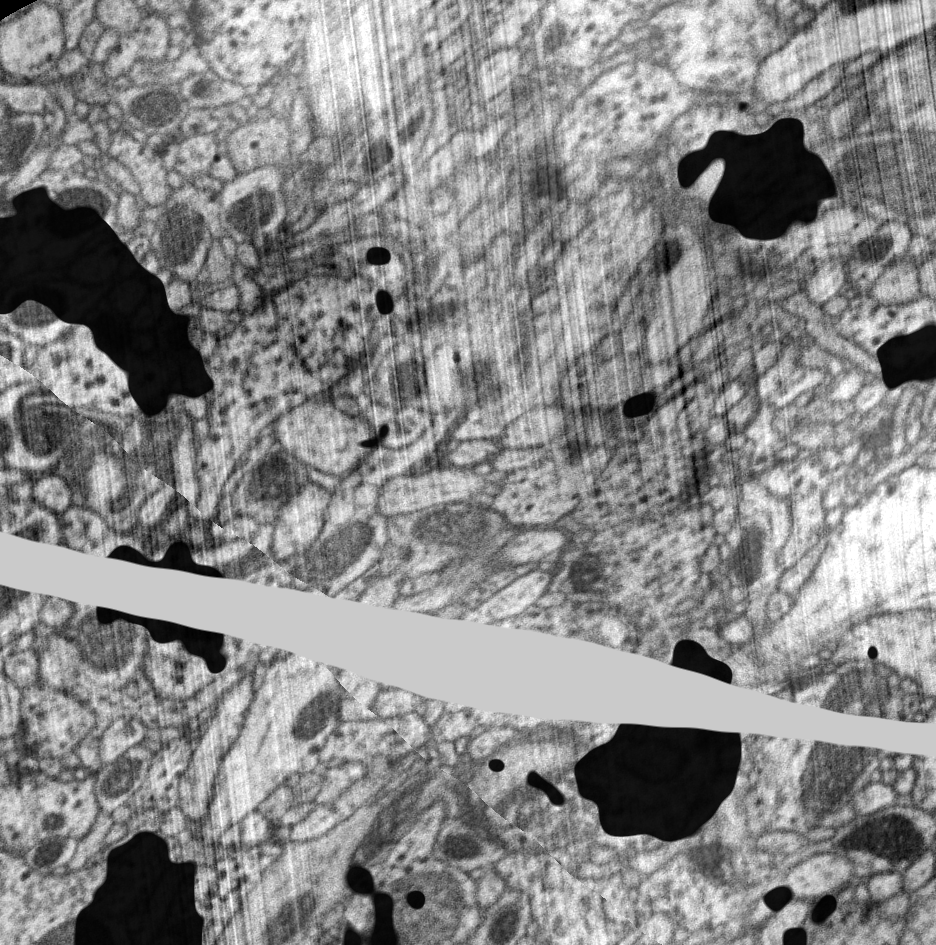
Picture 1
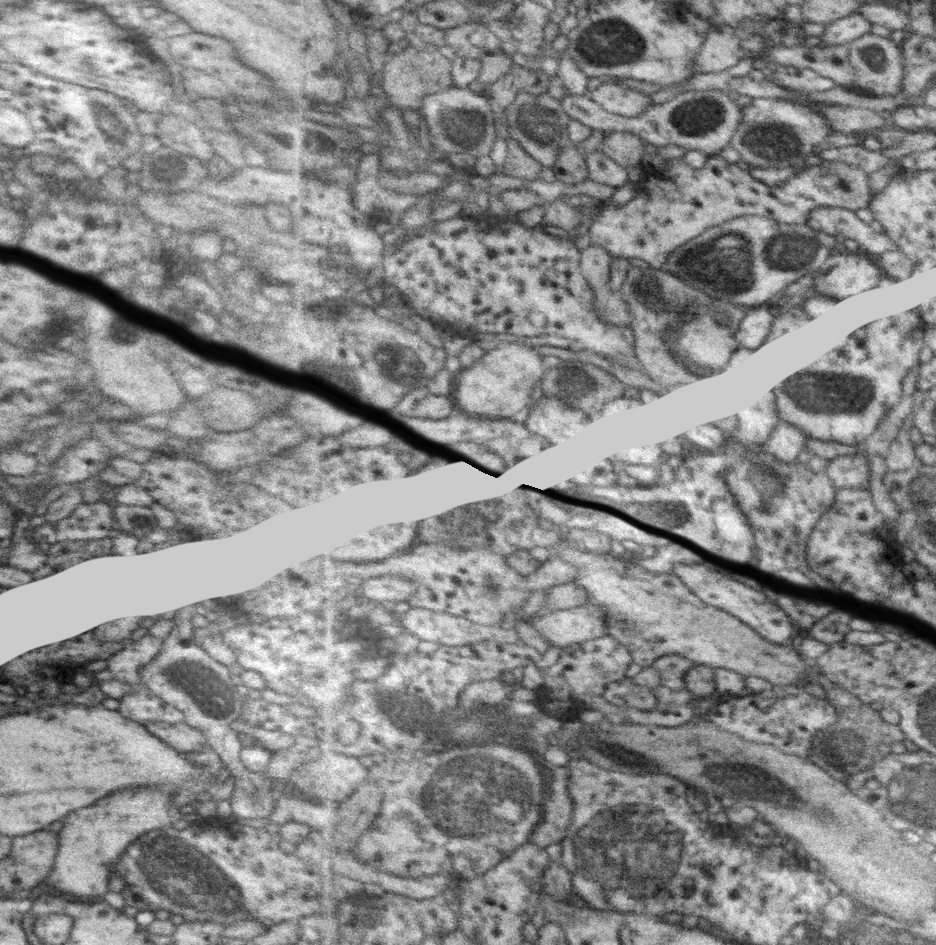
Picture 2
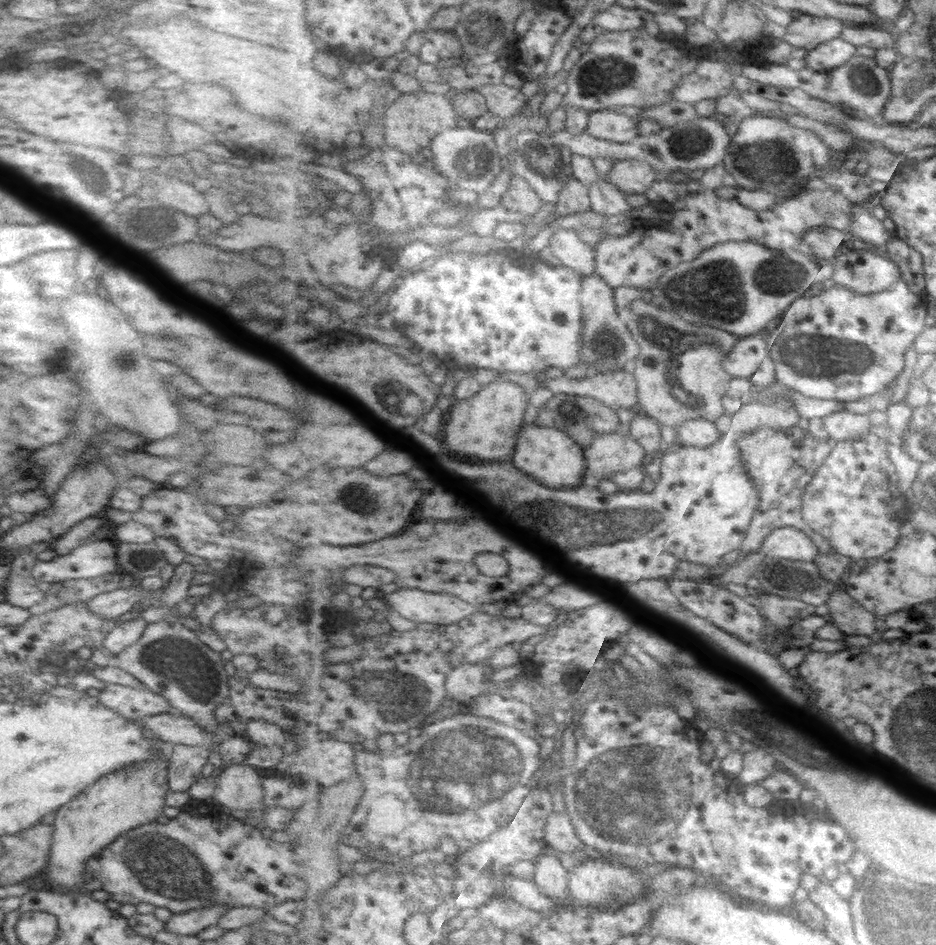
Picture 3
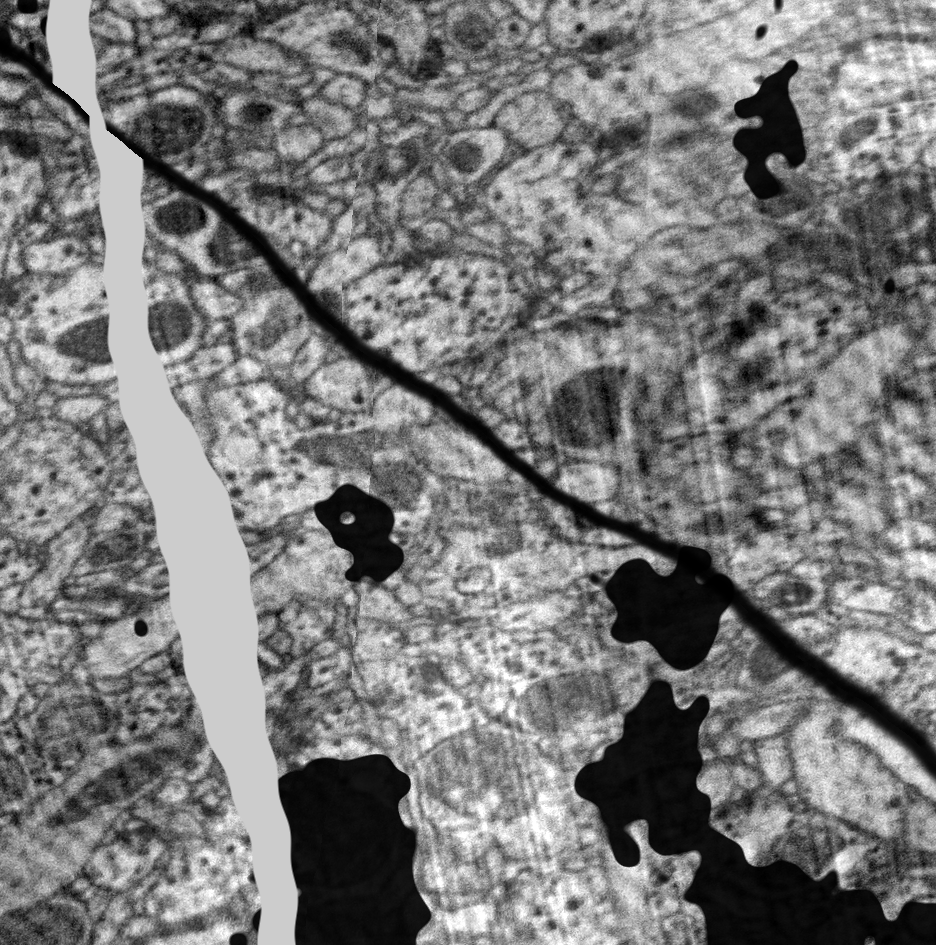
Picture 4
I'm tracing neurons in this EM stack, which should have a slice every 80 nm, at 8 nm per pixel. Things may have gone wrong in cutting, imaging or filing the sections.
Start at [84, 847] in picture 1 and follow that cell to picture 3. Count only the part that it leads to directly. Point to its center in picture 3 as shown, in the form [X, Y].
[845, 612]

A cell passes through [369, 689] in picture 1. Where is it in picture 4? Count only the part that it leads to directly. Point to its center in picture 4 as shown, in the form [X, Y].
[312, 566]

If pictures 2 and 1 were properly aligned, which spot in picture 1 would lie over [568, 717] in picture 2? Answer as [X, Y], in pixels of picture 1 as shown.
[401, 776]

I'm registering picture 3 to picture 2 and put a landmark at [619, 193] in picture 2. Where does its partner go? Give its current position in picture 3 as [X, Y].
[616, 223]

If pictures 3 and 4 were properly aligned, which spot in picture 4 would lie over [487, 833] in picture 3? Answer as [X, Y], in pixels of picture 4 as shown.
[463, 841]

